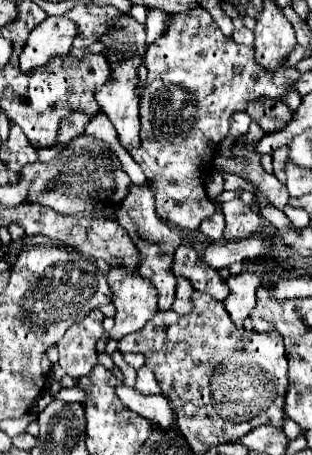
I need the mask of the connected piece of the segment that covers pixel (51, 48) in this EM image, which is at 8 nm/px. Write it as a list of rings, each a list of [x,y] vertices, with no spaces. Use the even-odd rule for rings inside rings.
[[[46,17],[28,37],[28,43],[22,51],[20,69],[30,73],[36,67],[46,65],[54,57],[64,57],[72,49],[76,37],[76,27],[64,17]]]

